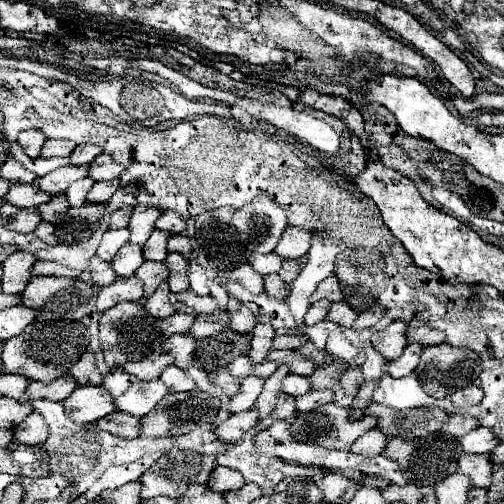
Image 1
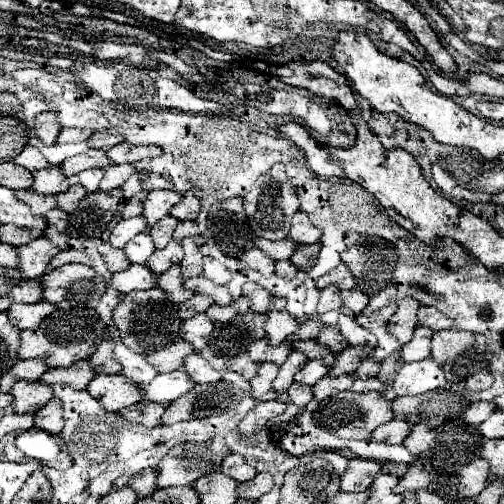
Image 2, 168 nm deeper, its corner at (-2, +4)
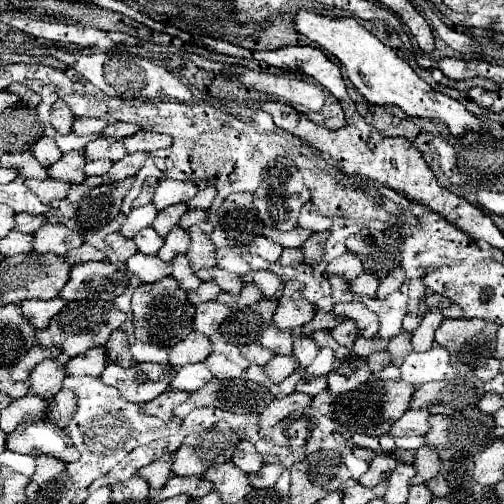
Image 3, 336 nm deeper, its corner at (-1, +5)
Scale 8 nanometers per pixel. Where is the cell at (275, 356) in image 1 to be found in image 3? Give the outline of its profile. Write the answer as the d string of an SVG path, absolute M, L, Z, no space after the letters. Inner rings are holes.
M319 330L319 332L313 332L313 340L319 344L319 346L331 346L333 350L339 348L339 344L335 342L335 338L331 336L331 332L325 332L325 330Z

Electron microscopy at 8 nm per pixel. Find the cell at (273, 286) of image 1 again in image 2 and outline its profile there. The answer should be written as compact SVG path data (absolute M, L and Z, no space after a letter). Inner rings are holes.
M276 261L276 275L278 275L278 277L290 281L290 279L296 277L296 271L298 271L298 269L294 269L294 265L292 265L290 261Z

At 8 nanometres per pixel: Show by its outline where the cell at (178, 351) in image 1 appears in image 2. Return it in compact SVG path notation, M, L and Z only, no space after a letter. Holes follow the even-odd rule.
M200 313L180 325L180 335L184 341L192 343L196 353L200 353L206 347L212 329L214 329L214 323L204 313Z

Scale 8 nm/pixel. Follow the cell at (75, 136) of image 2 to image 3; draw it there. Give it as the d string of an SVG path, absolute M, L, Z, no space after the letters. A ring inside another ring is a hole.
M83 116L83 118L75 120L73 132L75 134L83 134L83 136L85 134L101 134L107 124L109 124L107 118L87 118L87 116Z

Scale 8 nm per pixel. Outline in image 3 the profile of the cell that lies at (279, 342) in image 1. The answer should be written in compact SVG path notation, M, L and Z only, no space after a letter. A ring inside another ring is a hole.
M317 310L315 312L315 316L313 316L313 320L311 322L307 322L305 326L301 326L301 334L313 334L315 330L333 330L339 322L343 322L345 320L345 316L339 316L339 314L335 314L333 310Z

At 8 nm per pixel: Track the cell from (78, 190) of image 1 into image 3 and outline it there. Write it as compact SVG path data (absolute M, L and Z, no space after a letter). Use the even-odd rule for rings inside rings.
M95 160L85 164L85 176L105 176L111 168L111 160Z

